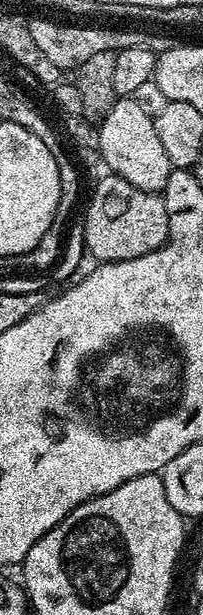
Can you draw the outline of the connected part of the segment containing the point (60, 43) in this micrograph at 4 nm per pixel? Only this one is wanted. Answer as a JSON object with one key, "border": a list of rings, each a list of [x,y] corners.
{"border":[[[36,18],[27,21],[29,34],[36,43],[36,48],[47,57],[58,70],[69,72],[78,69],[80,64],[84,64],[89,57],[96,56],[97,53],[112,51],[114,53],[124,48],[141,48],[152,51],[155,54],[168,51],[182,44],[180,38],[166,38],[152,32],[146,32],[144,28],[92,28],[90,26],[72,26],[70,24],[58,24],[50,20]]]}

